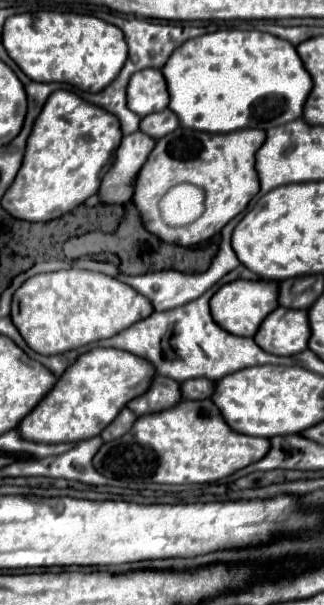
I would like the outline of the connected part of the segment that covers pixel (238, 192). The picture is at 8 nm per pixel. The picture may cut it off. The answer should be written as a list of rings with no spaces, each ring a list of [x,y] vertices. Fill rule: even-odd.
[[[177,128],[173,134],[167,134],[165,138],[157,140],[145,166],[137,174],[137,190],[133,194],[133,204],[139,210],[145,230],[155,234],[163,242],[177,246],[195,246],[199,242],[209,240],[213,234],[221,232],[221,228],[237,214],[241,214],[247,208],[249,200],[259,192],[259,180],[255,172],[255,152],[263,142],[265,142],[263,130],[209,134],[189,128]],[[179,182],[191,182],[195,186],[201,186],[207,194],[207,200],[205,214],[197,222],[175,230],[161,220],[157,200]]]

